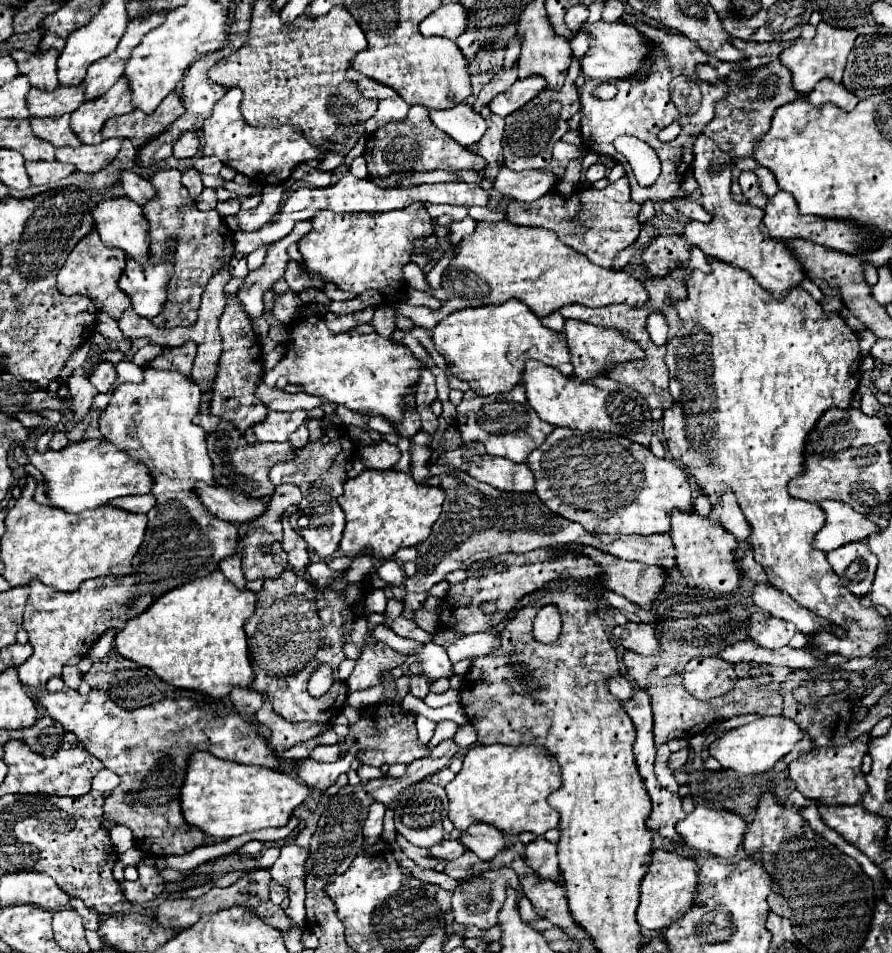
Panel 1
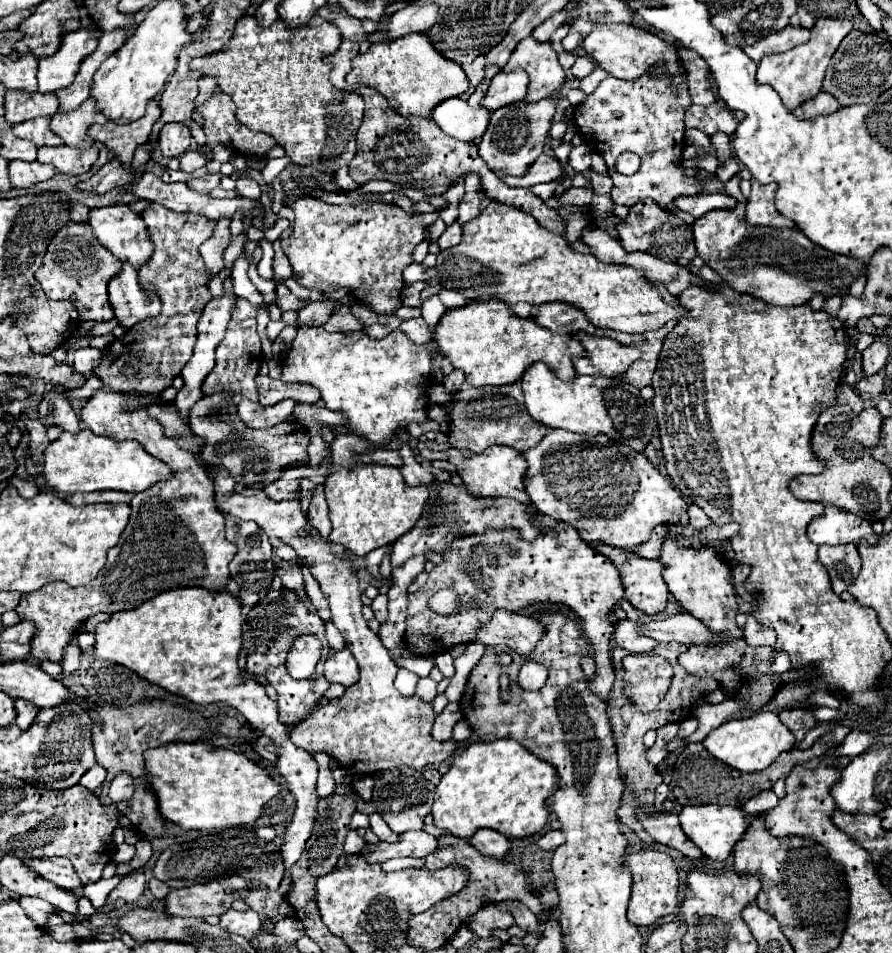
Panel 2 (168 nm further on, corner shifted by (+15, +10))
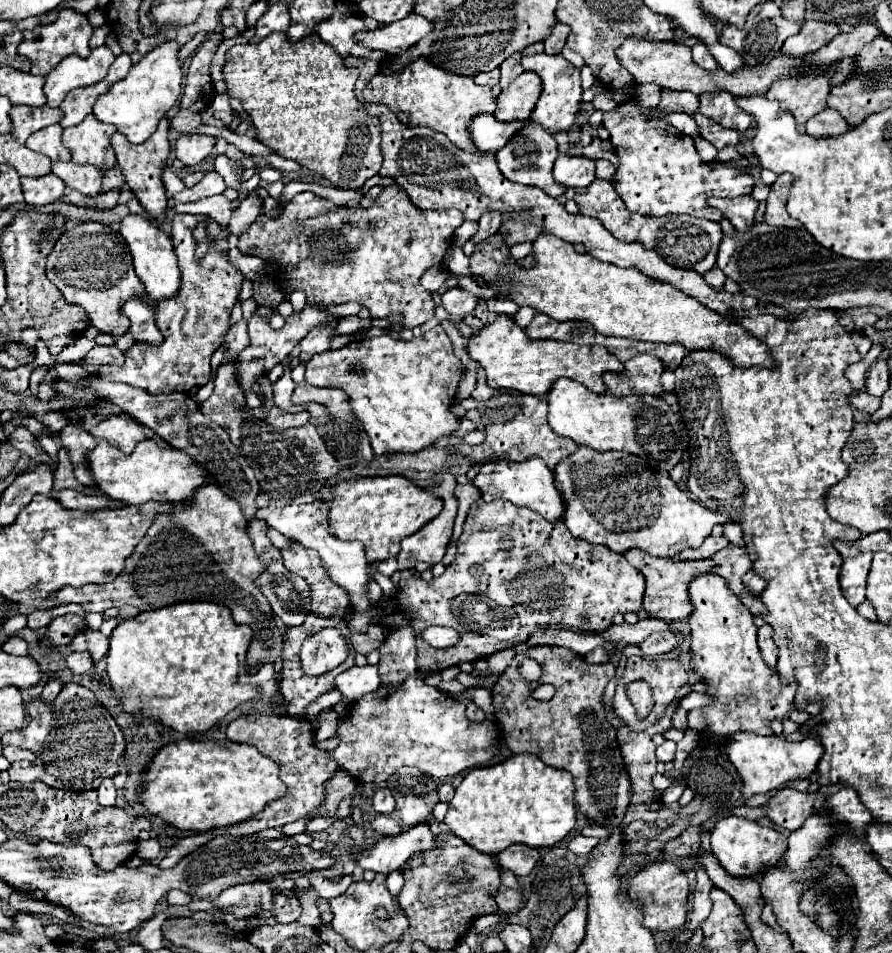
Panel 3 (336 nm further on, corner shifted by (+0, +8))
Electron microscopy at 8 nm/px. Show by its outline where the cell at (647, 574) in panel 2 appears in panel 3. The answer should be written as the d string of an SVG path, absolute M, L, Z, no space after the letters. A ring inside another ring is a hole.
M639 549L627 551L625 557L647 579L647 589L645 589L645 597L643 597L645 613L653 619L663 619L663 621L679 621L679 619L685 619L685 617L691 615L693 605L691 605L691 599L689 599L689 583L695 577L699 577L703 573L709 573L715 565L711 559L703 559L703 561L659 559L659 557L651 557L649 553L643 553Z

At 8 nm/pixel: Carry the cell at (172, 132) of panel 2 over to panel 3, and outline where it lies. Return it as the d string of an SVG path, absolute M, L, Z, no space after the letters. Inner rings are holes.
M195 133L179 135L179 139L175 141L175 155L181 163L195 167L213 153L213 147L215 147L215 137L195 135Z

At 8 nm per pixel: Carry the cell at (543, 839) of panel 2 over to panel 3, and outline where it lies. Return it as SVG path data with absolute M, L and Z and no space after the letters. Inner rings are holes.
M579 835L579 837L571 839L567 847L569 847L573 853L577 853L577 855L587 855L587 853L591 853L597 845L599 845L599 839L597 839L597 837L583 837L583 835Z

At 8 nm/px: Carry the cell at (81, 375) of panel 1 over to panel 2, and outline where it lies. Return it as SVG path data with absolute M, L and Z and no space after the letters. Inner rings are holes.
M54 393L52 397L52 423L62 427L64 431L70 433L78 433L80 431L80 423L78 423L78 415L72 411L70 401L66 399L64 393Z

